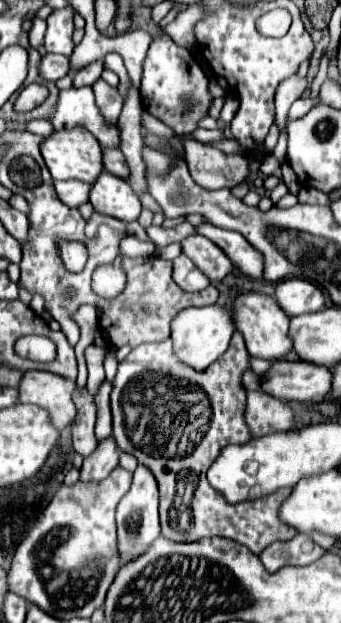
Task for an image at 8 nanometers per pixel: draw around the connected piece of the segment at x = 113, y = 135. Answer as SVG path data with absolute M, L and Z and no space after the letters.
M72 87L60 91L58 109L52 115L50 123L54 125L54 129L84 127L100 141L102 147L120 147L120 127L118 123L108 123L100 115L92 87Z

